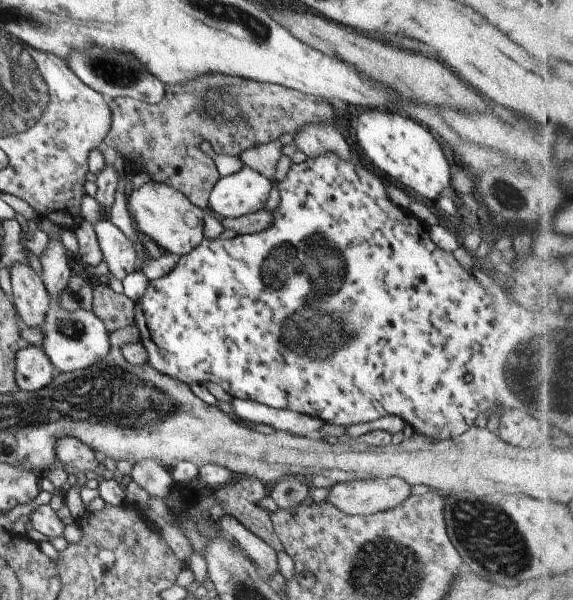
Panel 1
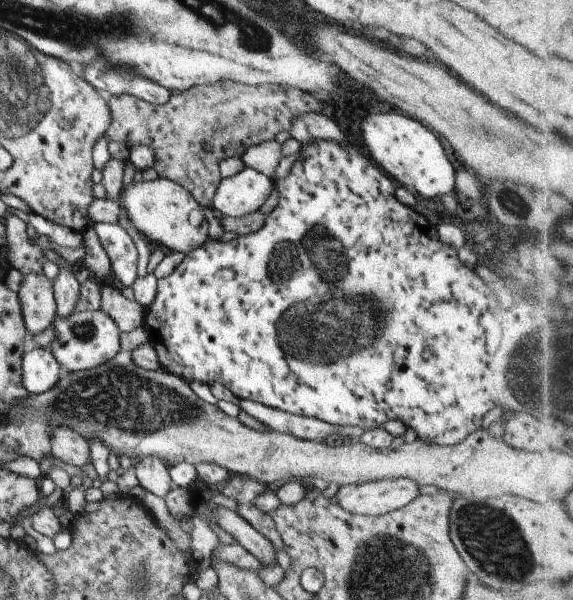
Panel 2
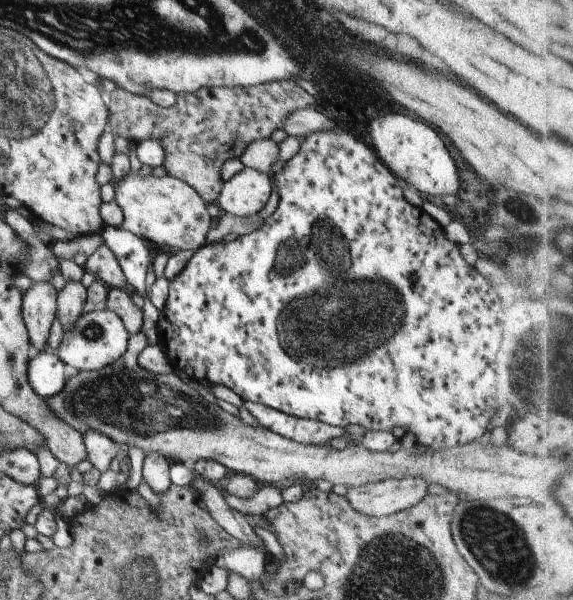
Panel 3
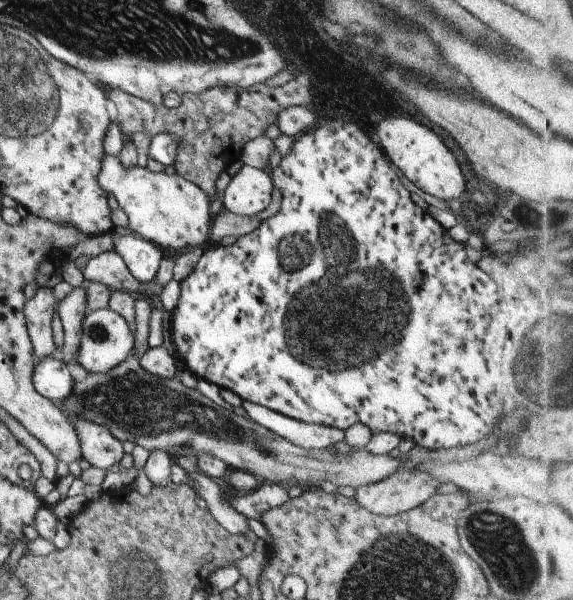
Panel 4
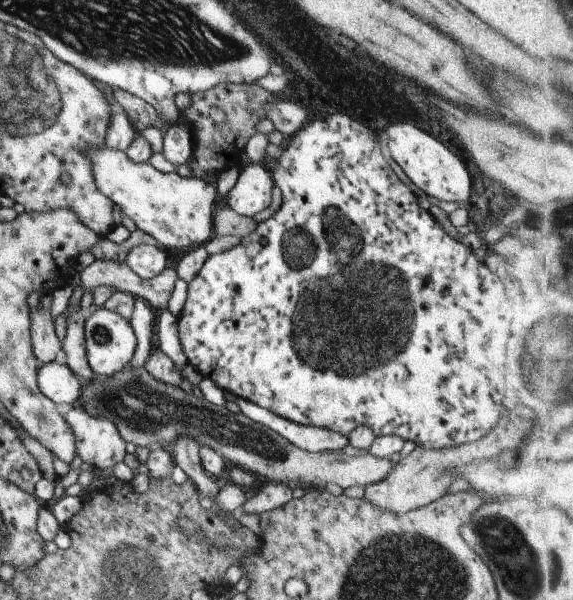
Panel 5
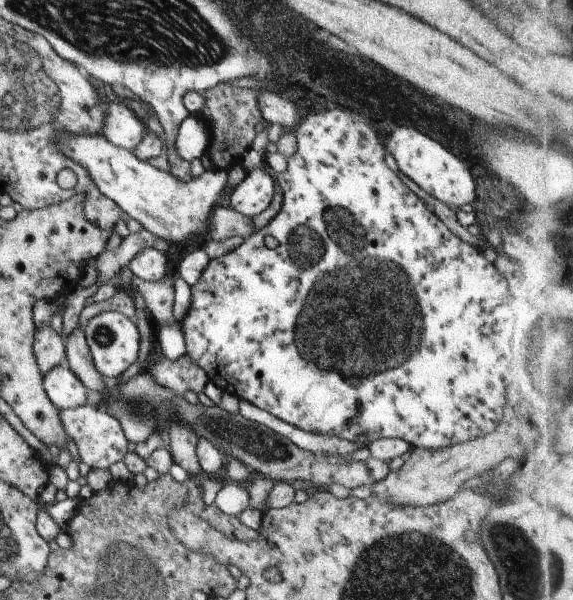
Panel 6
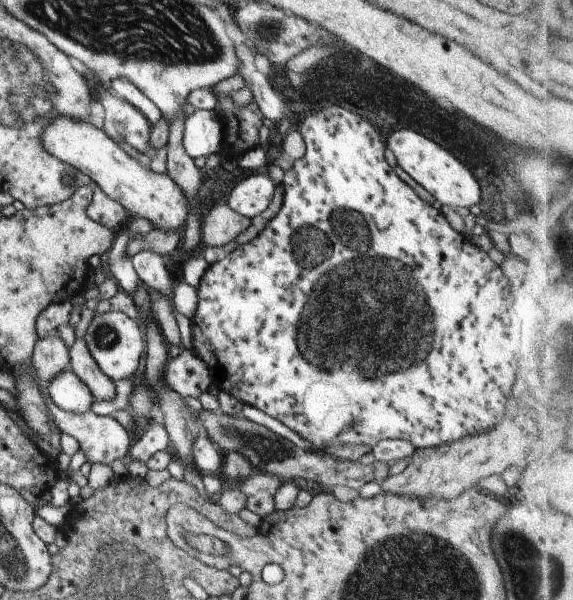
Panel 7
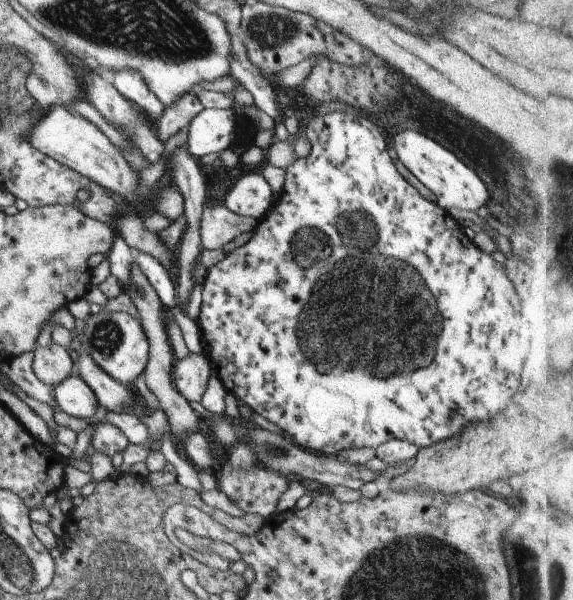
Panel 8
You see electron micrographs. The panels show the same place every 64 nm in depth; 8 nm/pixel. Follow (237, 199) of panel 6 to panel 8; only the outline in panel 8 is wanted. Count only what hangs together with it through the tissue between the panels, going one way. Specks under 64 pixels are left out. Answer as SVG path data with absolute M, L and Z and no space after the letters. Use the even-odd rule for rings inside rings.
M260 172L246 173L230 189L224 206L238 216L260 220L272 205L274 192Z

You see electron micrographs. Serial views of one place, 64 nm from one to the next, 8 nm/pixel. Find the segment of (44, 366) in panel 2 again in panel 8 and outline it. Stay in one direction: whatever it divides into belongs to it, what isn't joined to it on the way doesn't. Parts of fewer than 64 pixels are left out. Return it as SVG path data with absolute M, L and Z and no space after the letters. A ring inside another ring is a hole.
M69 376L53 388L53 395L58 406L74 418L88 420L94 418L98 406L98 398L92 388L78 376Z

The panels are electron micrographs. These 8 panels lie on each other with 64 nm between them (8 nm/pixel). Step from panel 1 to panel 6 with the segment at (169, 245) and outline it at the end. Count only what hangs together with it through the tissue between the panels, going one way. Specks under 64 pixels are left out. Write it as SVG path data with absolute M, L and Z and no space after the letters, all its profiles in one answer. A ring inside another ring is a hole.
M60 132L56 148L86 168L98 190L118 204L126 218L138 220L142 228L172 244L184 245L184 242L207 234L210 214L228 180L228 171L207 167L201 176L184 182L168 171L136 158L133 151L112 144L103 134L70 136Z

